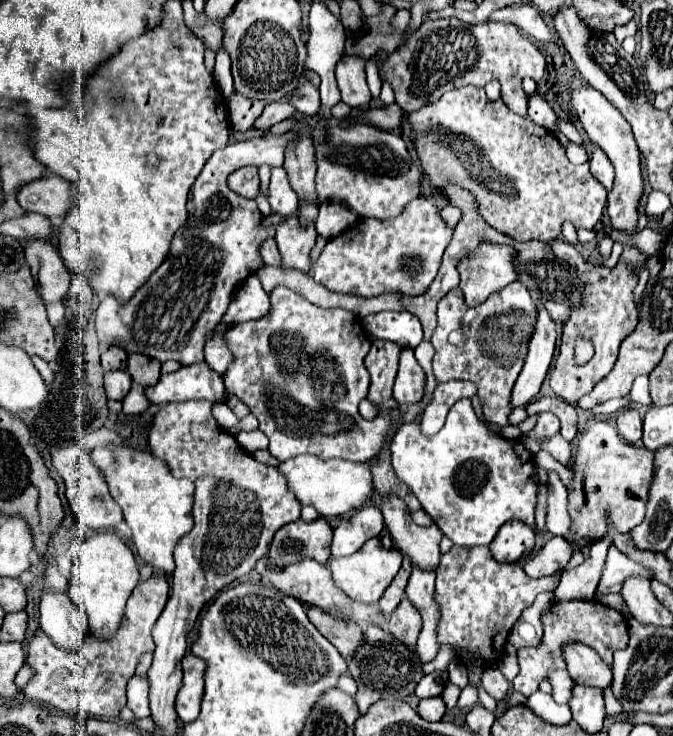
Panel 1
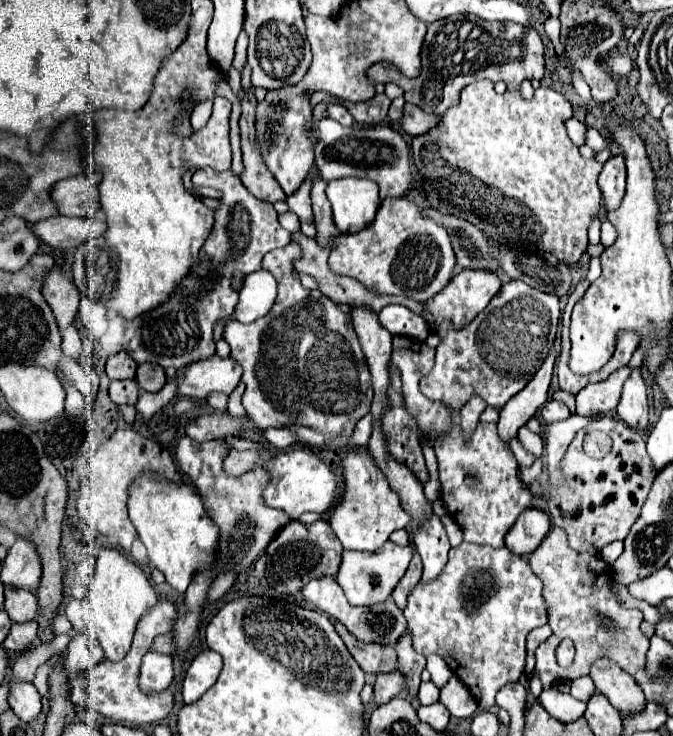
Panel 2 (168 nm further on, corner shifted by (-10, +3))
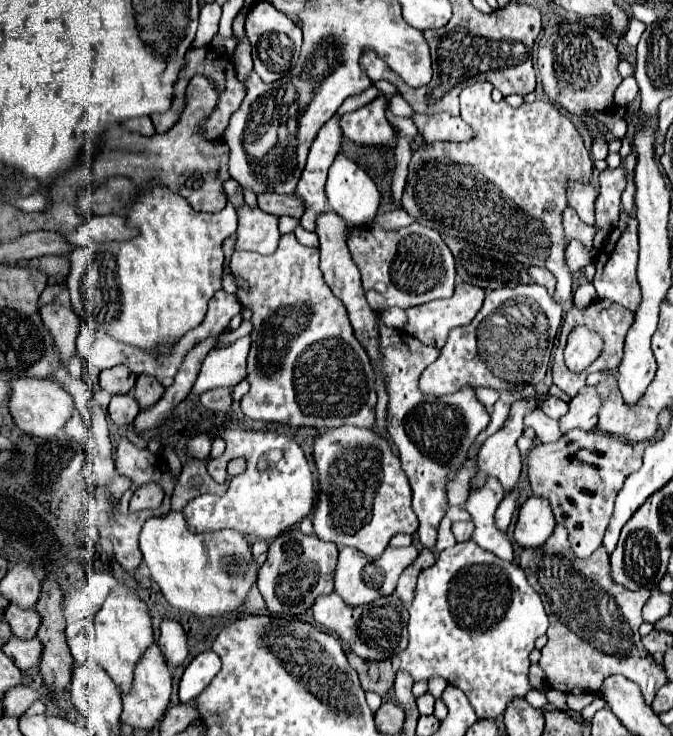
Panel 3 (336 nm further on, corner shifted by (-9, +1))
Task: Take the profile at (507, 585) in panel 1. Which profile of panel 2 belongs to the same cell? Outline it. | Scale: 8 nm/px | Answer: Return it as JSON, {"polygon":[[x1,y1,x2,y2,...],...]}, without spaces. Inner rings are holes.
{"polygon":[[462,543,450,549,448,563,444,571,432,583,420,581,408,595,408,605,404,609,404,617,408,619,408,631,412,635,412,647,428,657,432,653,440,655,452,673,470,689,480,709,494,707,496,693,506,683,516,683,526,667,526,635,548,623,548,605,542,597,542,583,532,573,530,565,508,551,492,549,488,545,472,545]]}

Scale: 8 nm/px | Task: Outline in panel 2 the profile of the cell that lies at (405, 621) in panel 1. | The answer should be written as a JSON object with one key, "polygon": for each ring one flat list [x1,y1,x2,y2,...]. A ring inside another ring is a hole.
{"polygon":[[408,633,400,637,400,641,396,643,396,651,398,651,398,671,406,677,408,695,414,699,418,695,420,673,426,667,426,659,424,659,424,655,420,655,412,649,412,639]]}

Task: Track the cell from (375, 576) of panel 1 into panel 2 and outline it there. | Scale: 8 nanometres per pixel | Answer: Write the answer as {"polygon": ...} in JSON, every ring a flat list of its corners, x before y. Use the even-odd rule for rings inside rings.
{"polygon":[[386,541,380,551,364,553,364,551,344,551,342,553,342,565,336,575,336,581,344,589,348,601,352,605,374,605,386,601,390,591,396,587,396,583,402,579,402,575,408,569,408,563,412,559,412,547,400,547,392,541]]}

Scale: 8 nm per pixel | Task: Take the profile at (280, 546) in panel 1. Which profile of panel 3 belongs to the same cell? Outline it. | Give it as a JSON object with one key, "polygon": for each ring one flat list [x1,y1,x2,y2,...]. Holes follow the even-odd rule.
{"polygon":[[297,529,285,531,271,541,267,561,257,575,259,591,267,603,267,609,275,615,301,617,309,611,315,597,333,591,333,575,337,567,337,545,325,543,317,535,303,535]]}

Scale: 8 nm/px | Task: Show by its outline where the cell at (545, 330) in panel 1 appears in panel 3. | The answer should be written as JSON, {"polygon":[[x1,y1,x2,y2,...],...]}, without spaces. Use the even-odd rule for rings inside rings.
{"polygon":[[537,393,517,399,517,401,511,405,511,413,509,413,509,419,505,421,505,425,503,425,495,435,491,435,491,437,483,443,483,447,481,447,481,451,479,451,479,469,483,469,483,473,487,473,487,477,489,477,489,475,497,477,505,491,511,491,511,489,515,487,519,475,521,475,521,455,519,455,517,439,523,435,525,415,531,413,531,411,535,411,535,409,539,407,539,403,541,403,541,399,539,399]]}

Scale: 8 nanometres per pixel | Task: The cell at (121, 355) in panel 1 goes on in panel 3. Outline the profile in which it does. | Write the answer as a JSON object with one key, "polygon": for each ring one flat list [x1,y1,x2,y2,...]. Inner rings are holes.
{"polygon":[[115,365,111,369,103,369,99,375,99,383,109,395,131,393,135,379,137,379,135,373,131,373,131,369,127,365]]}

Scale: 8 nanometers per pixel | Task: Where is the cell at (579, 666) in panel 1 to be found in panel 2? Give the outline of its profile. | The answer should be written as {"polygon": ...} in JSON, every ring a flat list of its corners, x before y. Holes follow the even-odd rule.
{"polygon":[[598,659,592,665,590,677,594,679,598,693,602,693,620,711,620,715,636,715,644,709,646,699,640,685,616,663]]}

